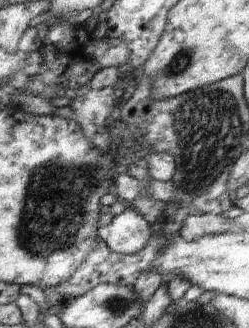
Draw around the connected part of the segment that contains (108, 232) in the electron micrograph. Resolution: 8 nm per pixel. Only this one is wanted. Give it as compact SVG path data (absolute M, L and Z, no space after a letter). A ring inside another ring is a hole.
M130 207L113 217L104 232L105 243L117 253L134 254L142 251L152 235L151 225Z

